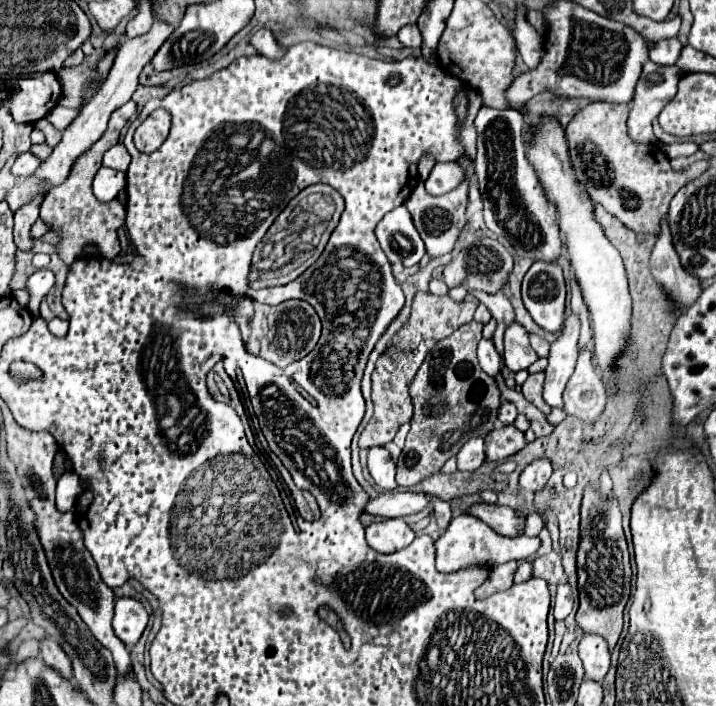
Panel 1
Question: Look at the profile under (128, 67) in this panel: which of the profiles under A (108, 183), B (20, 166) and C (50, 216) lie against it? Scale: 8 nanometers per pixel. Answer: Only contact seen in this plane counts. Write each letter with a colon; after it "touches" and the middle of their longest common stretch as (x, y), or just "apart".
A: apart
B: touches (35, 170)
C: touches (89, 148)

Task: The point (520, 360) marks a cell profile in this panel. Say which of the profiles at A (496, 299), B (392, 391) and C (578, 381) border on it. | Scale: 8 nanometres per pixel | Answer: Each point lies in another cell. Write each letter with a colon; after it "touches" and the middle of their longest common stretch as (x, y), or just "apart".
A: touches (503, 334)
B: apart
C: apart

